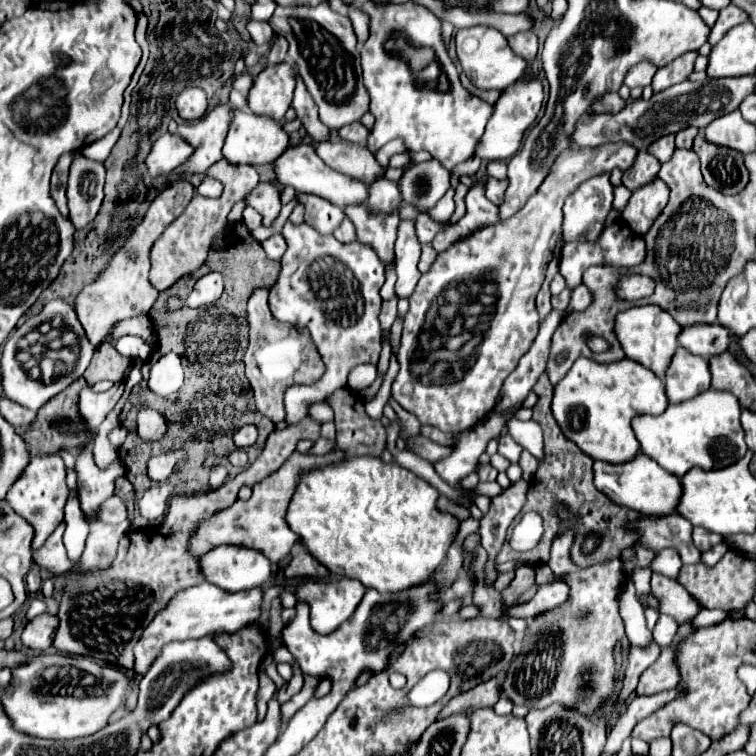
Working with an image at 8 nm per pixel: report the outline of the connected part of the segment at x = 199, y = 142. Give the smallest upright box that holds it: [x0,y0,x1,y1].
[172,105,228,177]

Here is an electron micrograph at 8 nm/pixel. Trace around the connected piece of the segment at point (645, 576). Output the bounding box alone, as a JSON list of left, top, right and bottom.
[632,569,652,595]

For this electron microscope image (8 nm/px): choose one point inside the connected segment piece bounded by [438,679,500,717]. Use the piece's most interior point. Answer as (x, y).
(484, 695)

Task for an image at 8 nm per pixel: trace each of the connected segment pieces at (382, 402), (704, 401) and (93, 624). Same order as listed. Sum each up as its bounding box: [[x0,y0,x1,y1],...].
[[364,352,399,419],[632,389,746,477],[54,415,320,669]]

